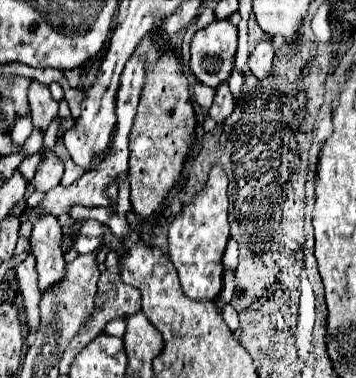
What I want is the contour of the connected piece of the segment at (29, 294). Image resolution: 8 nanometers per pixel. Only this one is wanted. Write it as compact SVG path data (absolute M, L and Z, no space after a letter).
M28 256L24 262L18 264L18 284L24 296L24 310L26 310L26 326L30 334L36 334L40 328L40 288L36 282L36 260Z

